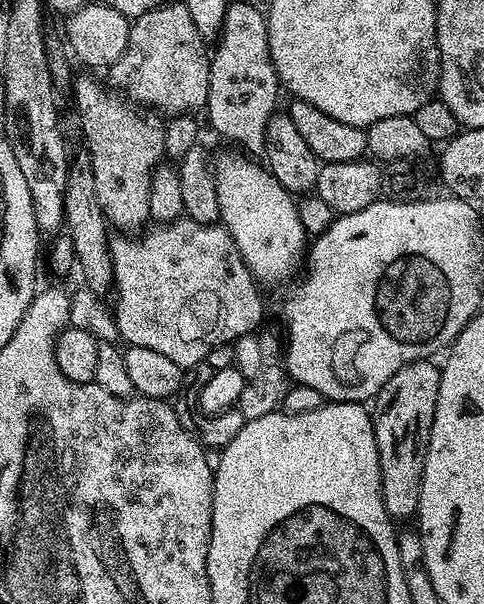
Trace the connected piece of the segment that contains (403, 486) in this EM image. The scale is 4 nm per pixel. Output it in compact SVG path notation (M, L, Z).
M427 359L400 367L400 371L396 371L396 375L392 375L388 383L384 383L384 387L372 401L374 434L382 476L382 498L388 515L398 523L405 517L413 518L420 503L424 459L442 378L441 368L437 364L433 365L434 363Z

